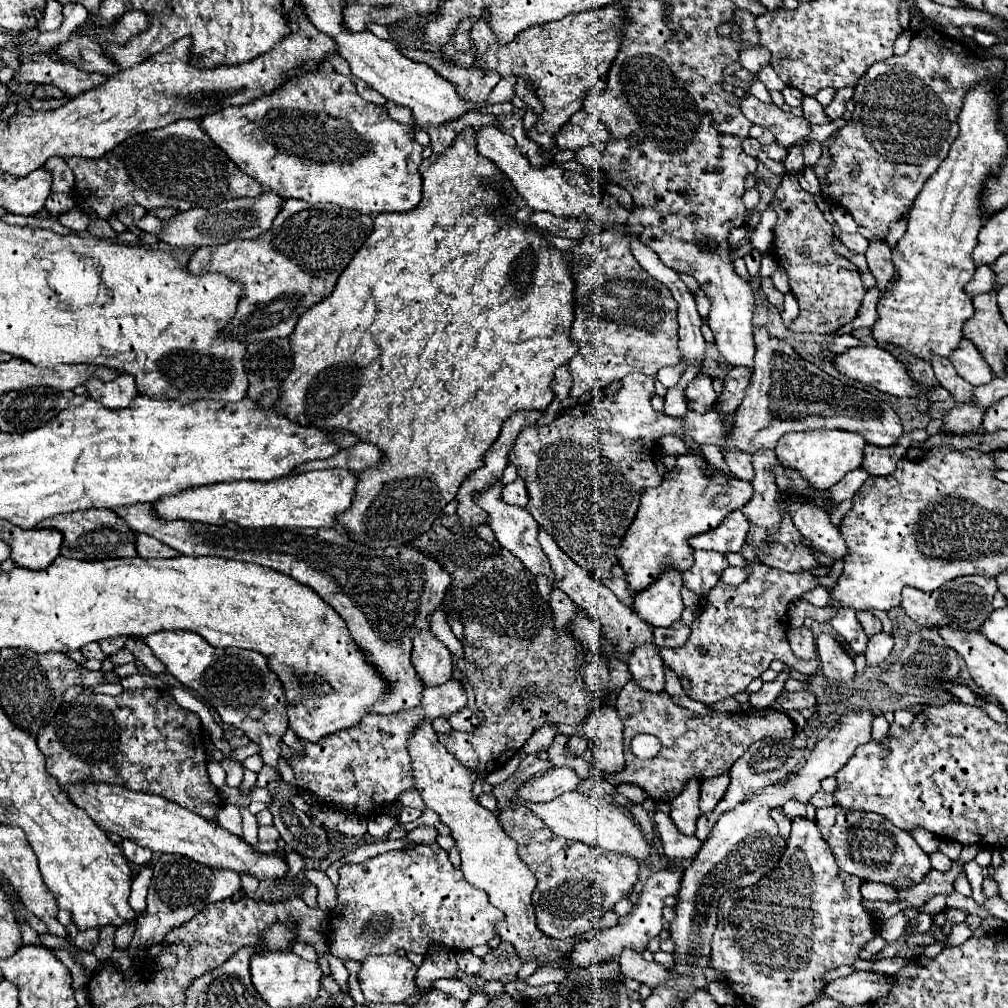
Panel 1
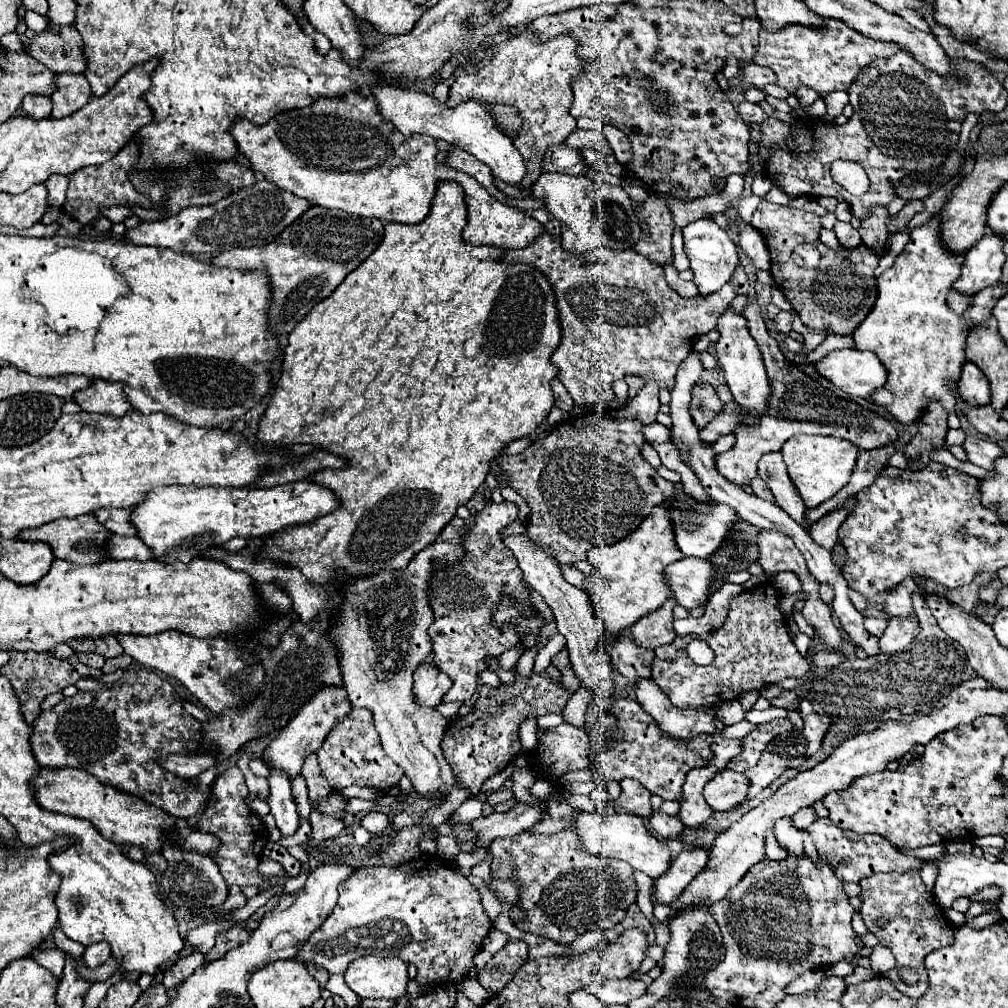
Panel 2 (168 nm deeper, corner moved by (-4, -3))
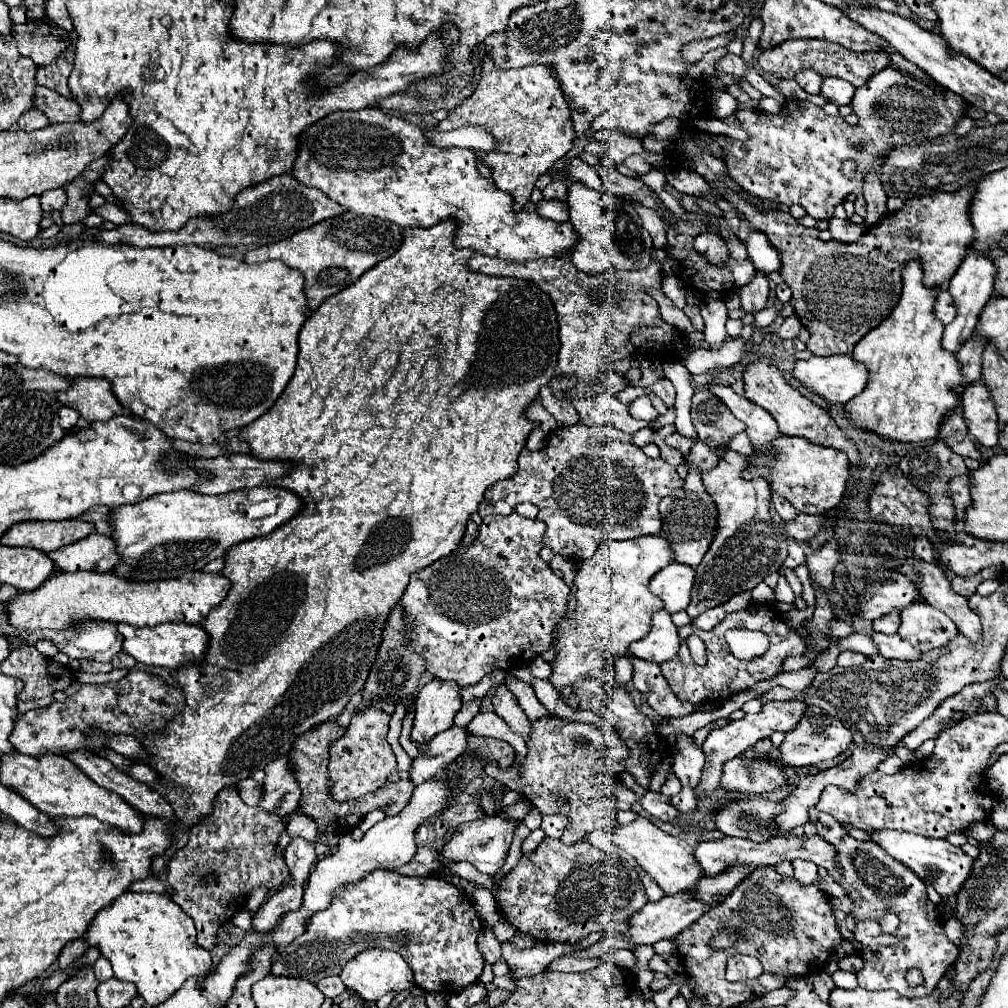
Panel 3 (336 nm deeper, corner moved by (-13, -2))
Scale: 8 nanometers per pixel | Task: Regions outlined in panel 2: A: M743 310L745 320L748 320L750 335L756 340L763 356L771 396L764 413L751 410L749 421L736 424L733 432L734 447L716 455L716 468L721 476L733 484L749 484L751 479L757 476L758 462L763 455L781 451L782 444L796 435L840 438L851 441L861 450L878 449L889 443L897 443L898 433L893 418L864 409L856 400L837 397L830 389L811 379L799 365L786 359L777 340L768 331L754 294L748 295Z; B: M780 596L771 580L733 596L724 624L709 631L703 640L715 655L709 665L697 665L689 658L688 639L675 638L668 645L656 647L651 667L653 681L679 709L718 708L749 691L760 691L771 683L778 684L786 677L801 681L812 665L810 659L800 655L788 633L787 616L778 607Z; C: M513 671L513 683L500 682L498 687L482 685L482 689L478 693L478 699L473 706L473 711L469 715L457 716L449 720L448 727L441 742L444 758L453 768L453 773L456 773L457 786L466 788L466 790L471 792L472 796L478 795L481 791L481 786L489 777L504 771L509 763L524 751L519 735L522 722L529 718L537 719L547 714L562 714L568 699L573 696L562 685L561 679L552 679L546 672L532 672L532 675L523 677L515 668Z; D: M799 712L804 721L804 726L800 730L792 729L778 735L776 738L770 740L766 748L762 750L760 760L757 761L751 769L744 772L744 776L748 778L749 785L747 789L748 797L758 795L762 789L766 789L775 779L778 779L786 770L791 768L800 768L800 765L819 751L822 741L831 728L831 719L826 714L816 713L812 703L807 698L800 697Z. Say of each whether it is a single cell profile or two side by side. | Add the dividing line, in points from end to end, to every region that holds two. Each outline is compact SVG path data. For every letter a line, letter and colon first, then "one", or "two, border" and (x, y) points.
A: one
B: one
C: one
D: one

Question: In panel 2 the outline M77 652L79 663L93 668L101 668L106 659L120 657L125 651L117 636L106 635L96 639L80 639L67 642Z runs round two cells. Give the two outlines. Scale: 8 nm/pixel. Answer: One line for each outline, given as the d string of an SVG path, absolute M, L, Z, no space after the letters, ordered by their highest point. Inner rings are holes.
M106 635L106 637L96 639L72 640L67 642L67 645L76 652L98 653L105 659L118 658L125 652L117 636L114 635Z
M77 652L77 659L79 659L79 663L83 663L84 665L89 665L89 667L93 668L101 668L104 665L106 659L100 656L98 653L92 652Z

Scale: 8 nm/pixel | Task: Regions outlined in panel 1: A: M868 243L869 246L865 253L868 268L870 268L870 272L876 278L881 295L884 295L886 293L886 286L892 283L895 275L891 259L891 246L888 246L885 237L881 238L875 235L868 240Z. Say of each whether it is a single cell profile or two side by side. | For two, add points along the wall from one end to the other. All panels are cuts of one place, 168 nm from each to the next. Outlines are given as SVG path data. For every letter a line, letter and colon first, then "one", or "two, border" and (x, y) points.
A: one

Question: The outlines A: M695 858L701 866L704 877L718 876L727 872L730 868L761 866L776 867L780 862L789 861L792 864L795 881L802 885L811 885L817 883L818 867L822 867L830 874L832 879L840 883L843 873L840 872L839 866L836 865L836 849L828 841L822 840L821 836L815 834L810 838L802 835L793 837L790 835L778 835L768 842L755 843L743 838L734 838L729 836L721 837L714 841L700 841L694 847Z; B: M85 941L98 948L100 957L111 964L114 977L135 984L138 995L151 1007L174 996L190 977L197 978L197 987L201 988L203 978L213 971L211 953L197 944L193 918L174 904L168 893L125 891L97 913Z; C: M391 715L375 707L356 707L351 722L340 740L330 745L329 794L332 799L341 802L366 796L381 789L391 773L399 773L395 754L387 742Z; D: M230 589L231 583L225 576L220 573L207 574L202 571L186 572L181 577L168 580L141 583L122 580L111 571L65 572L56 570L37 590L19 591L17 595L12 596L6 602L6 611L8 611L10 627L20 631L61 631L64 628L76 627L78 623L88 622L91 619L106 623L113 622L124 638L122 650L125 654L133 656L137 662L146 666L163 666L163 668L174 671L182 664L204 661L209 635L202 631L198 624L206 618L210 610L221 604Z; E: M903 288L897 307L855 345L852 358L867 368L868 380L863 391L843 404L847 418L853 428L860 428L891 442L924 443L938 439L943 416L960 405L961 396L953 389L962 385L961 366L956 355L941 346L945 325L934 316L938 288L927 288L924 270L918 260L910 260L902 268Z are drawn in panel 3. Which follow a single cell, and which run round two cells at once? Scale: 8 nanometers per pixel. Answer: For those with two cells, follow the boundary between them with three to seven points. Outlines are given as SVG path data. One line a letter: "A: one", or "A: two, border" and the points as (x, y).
A: two, border (789, 862), (797, 858), (806, 859), (817, 867)
B: one
C: one
D: two, border (115, 624), (123, 622), (143, 627), (156, 625), (164, 621), (178, 620), (197, 625)
E: one

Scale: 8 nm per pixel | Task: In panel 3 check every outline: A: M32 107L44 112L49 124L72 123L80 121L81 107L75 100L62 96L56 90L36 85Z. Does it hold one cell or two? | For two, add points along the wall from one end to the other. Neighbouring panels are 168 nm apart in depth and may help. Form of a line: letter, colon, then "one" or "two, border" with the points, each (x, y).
A: one

